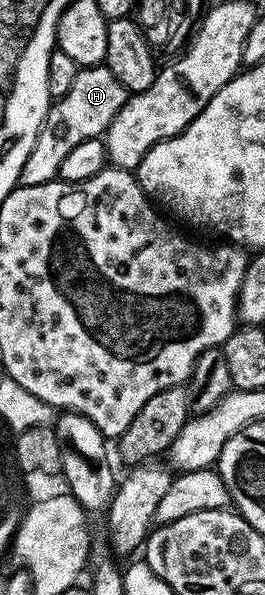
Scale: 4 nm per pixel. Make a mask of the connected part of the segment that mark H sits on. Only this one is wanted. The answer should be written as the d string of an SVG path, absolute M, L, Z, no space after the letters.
M86 66L78 69L75 84L71 84L71 92L67 96L56 99L41 125L39 136L35 140L35 148L27 156L27 164L21 169L20 185L34 186L47 184L60 175L63 159L67 152L75 148L75 144L83 144L88 138L101 138L109 129L111 120L123 108L127 91L106 66Z

